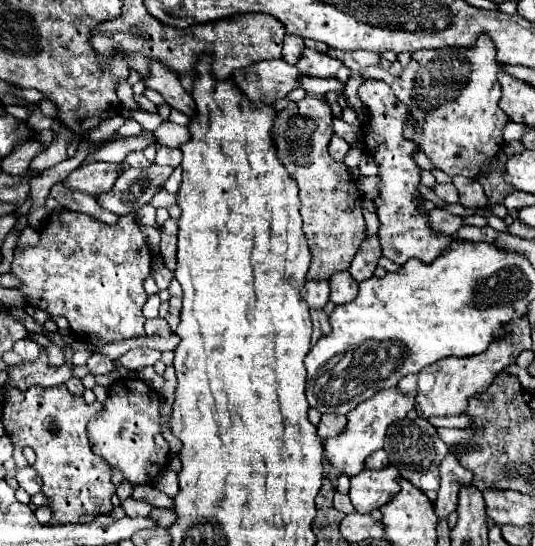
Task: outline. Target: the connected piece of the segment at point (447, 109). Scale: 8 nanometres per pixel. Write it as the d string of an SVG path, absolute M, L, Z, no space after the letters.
M479 34L477 42L469 48L439 48L439 50L417 50L413 52L411 62L405 66L403 74L399 78L391 76L385 68L369 68L361 72L365 78L377 78L391 86L393 94L409 106L411 120L421 124L421 132L417 132L411 124L405 126L405 136L417 140L421 150L433 160L433 164L443 170L449 176L471 176L475 178L479 174L479 168L485 160L491 156L497 156L497 152L503 148L503 128L509 122L507 116L499 110L499 98L501 98L501 86L497 80L499 62L497 62L497 50L493 46L493 40L487 34Z

